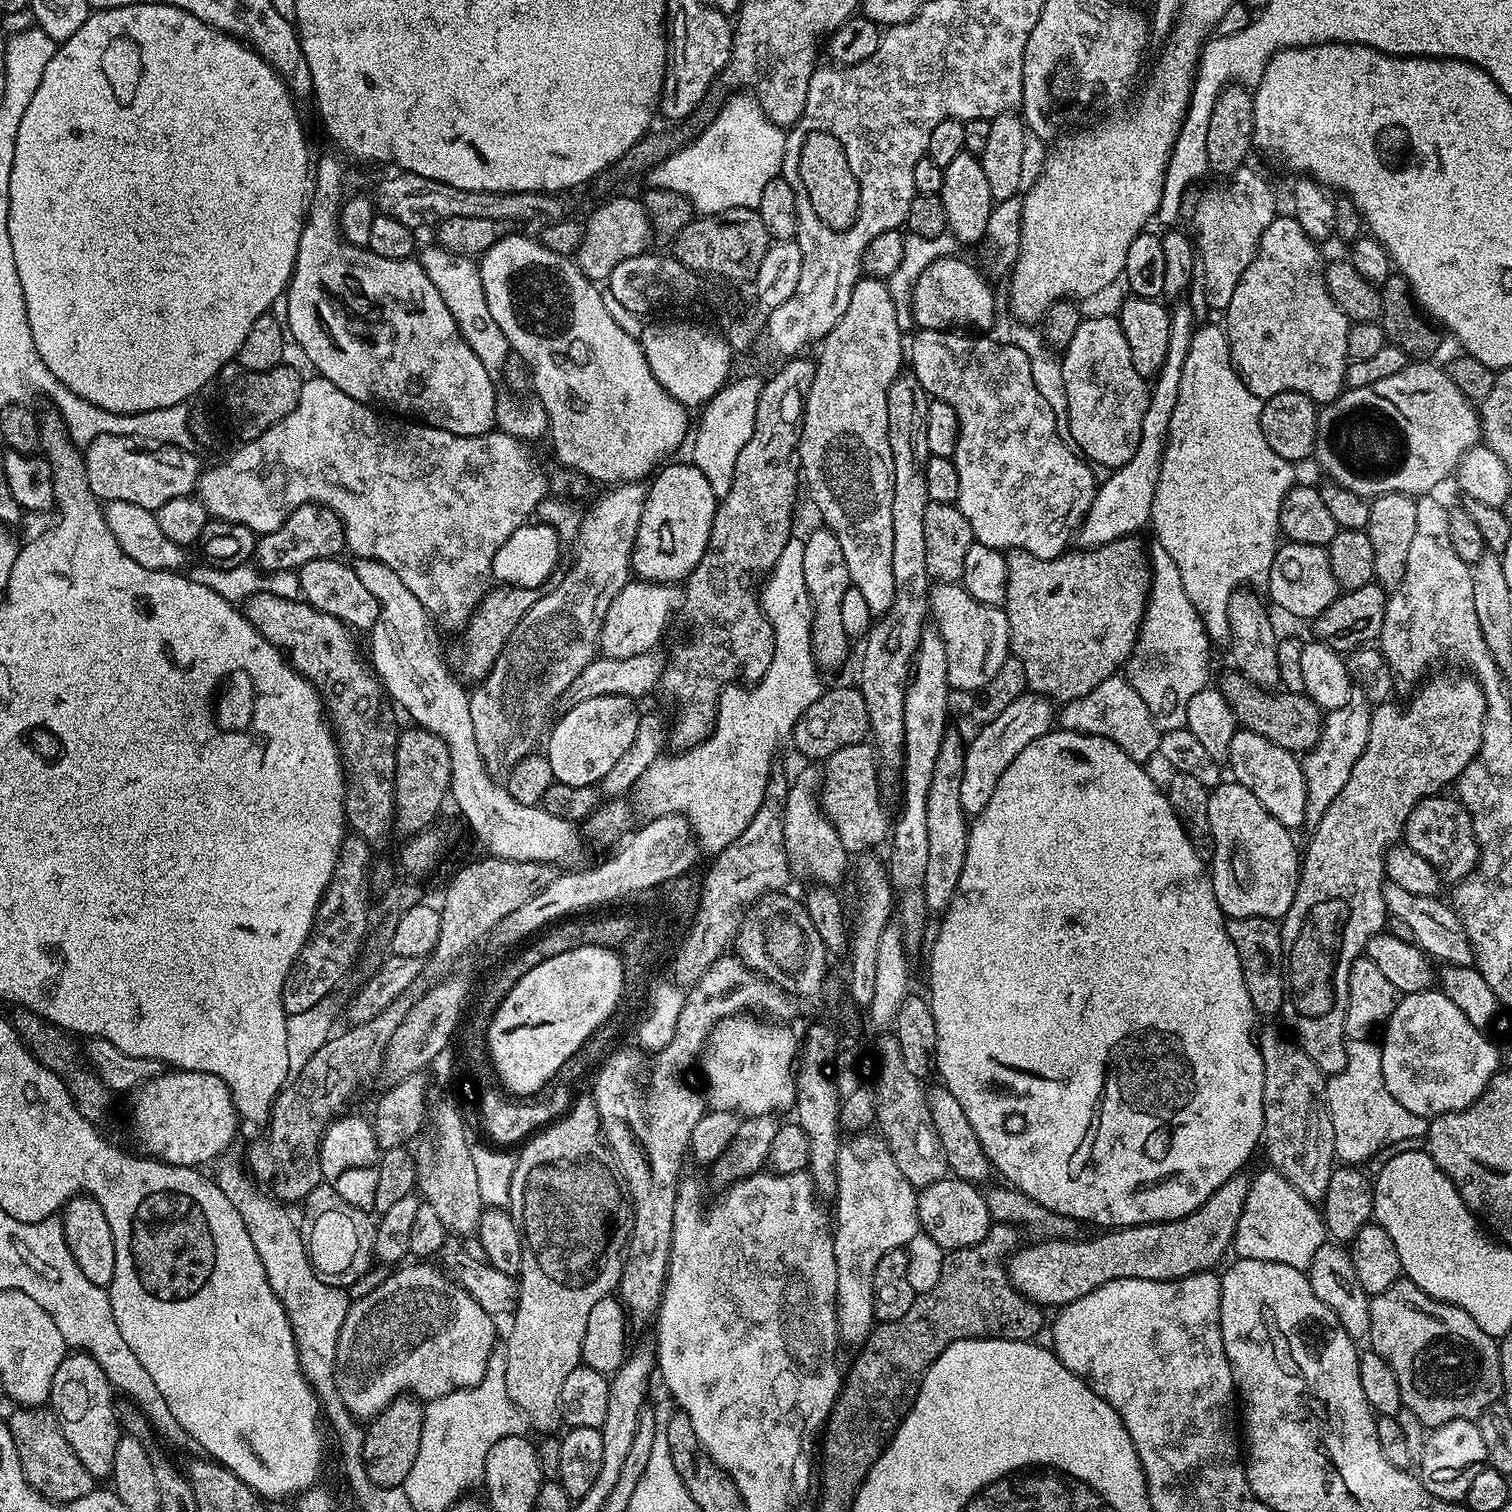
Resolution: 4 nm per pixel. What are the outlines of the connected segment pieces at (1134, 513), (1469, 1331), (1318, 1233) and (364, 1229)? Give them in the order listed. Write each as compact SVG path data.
M1180 304L1171 309L1170 340L1166 350L1165 361L1160 371L1156 373L1150 384L1146 414L1142 414L1142 438L1138 442L1138 450L1130 462L1121 468L1111 469L1108 476L1103 477L1102 483L1097 487L1096 497L1090 510L1080 521L1080 527L1075 533L1076 540L1081 549L1100 548L1123 536L1137 535L1141 530L1147 529L1152 518L1154 494L1158 486L1158 474L1162 470L1162 458L1168 445L1168 431L1170 418L1174 418L1174 406L1182 402L1180 387L1184 384L1184 367L1188 364L1188 351L1192 348L1192 327L1196 324L1196 316L1188 304Z
M1406 1278L1394 1281L1382 1294L1371 1297L1368 1336L1370 1341L1372 1340L1372 1344L1370 1344L1371 1351L1377 1352L1388 1363L1390 1370L1394 1370L1394 1378L1398 1378L1401 1405L1414 1410L1414 1414L1418 1414L1418 1418L1424 1424L1425 1429L1431 1430L1442 1426L1446 1422L1454 1422L1455 1420L1476 1420L1486 1406L1495 1404L1501 1399L1504 1383L1502 1382L1502 1370L1500 1369L1499 1343L1493 1336L1486 1334L1486 1330L1482 1330L1482 1326L1478 1326L1478 1322L1474 1322L1474 1318L1470 1318L1470 1314L1466 1314L1466 1310L1462 1310L1453 1304L1443 1304L1442 1301L1427 1296L1421 1288L1414 1286L1414 1282L1410 1282Z
M1265 1169L1249 1181L1246 1206L1239 1216L1233 1240L1233 1253L1236 1252L1239 1259L1282 1262L1307 1271L1315 1251L1328 1238L1323 1215L1315 1203L1300 1194L1279 1171Z
M322 1182L314 1190L310 1190L308 1197L302 1201L302 1208L304 1208L304 1217L302 1215L299 1217L298 1227L312 1267L330 1286L345 1290L351 1289L351 1284L358 1283L371 1270L372 1264L374 1265L372 1251L374 1250L376 1226L373 1217L368 1217L371 1215L365 1209L350 1206L350 1202L346 1202L346 1198L342 1198L342 1194L338 1194L338 1190L334 1190L327 1182Z

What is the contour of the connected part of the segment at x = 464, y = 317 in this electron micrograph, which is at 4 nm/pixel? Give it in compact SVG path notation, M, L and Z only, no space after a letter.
M439 244L423 248L419 251L418 259L426 270L430 282L434 283L442 300L454 316L459 332L466 338L467 344L480 361L486 366L488 372L499 373L505 367L510 356L508 340L502 334L494 318L490 316L489 307L486 306L485 291L482 290L479 265L468 256L453 253Z

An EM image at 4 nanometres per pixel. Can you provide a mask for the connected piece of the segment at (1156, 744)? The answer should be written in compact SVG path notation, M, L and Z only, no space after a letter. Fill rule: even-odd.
M1123 675L1106 678L1098 686L1094 686L1090 694L1069 700L1061 708L1064 709L1061 712L1059 709L1058 724L1065 732L1106 738L1114 742L1114 746L1126 750L1130 758L1141 762L1148 762L1152 755L1155 757L1159 753L1162 729L1150 714L1146 702L1142 702L1138 690L1134 690L1134 686Z

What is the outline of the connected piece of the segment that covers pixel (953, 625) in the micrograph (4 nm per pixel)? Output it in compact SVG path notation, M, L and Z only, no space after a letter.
M937 583L928 594L928 612L944 643L949 689L979 693L1010 659L1008 615L1003 607L978 602L964 589L963 583Z

